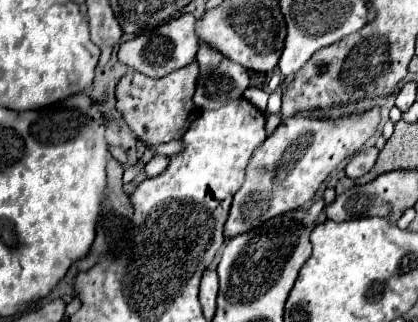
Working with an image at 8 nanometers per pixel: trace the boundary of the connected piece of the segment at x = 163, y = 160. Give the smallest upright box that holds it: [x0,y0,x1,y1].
[144,156,169,177]

